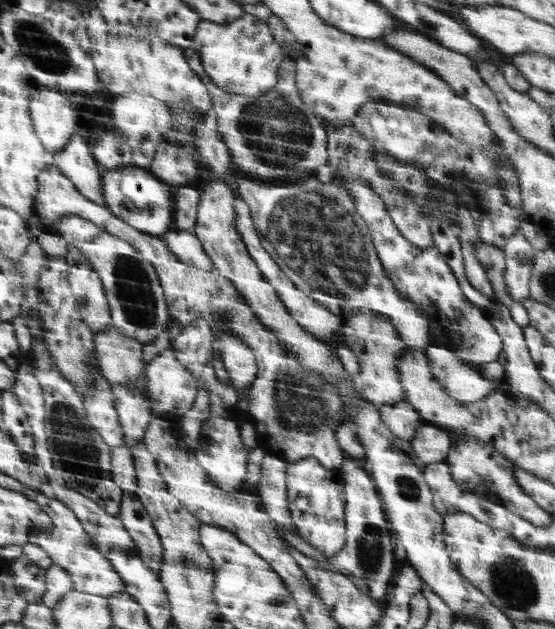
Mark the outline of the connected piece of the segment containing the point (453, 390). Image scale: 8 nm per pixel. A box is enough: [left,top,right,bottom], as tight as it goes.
[424,344,518,402]

